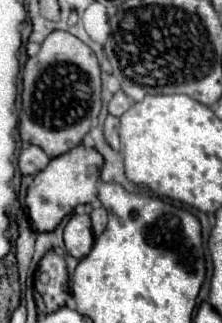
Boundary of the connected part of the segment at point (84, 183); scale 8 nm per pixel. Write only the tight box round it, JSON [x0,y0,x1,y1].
[25,144,103,232]

